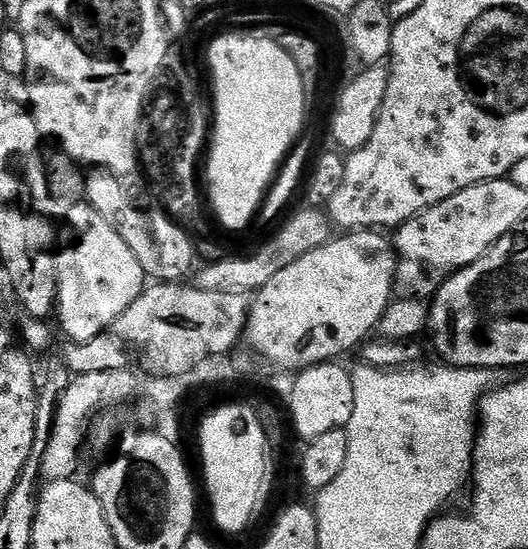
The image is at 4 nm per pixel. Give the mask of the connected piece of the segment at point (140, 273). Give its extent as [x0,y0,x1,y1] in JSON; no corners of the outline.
[55,203,147,342]

